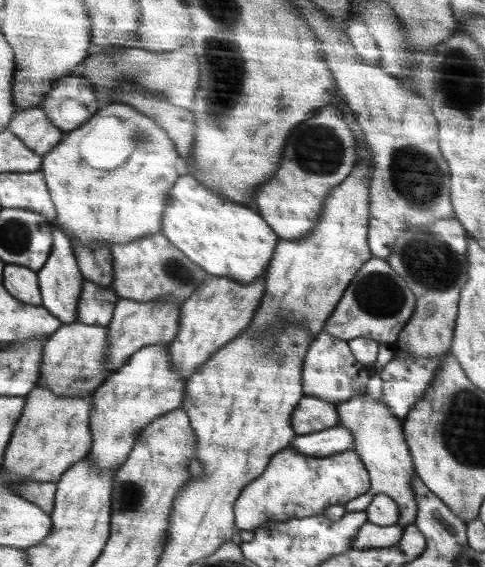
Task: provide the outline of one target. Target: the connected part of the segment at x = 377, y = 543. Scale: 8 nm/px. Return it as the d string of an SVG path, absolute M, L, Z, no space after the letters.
M368 522L358 532L354 541L355 549L390 548L399 544L405 535L405 529L399 525L379 526Z

